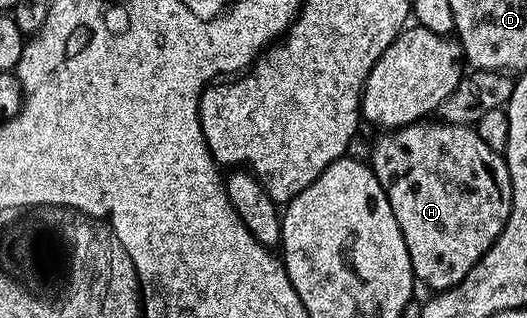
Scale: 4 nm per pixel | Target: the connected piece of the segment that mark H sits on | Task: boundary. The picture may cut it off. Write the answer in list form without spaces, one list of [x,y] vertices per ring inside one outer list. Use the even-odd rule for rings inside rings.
[[[420,121],[410,123],[407,127],[396,127],[387,129],[382,132],[383,135],[371,147],[371,159],[369,158],[369,166],[371,171],[377,177],[377,181],[381,181],[381,189],[385,189],[385,193],[389,197],[389,205],[393,205],[393,217],[397,217],[397,225],[401,225],[401,233],[405,237],[405,245],[409,249],[409,257],[411,258],[411,268],[415,274],[416,280],[420,284],[423,283],[427,287],[432,287],[432,292],[438,293],[447,291],[450,287],[455,287],[463,280],[473,269],[473,265],[479,263],[479,258],[490,249],[497,241],[497,237],[505,229],[507,218],[511,212],[511,178],[509,177],[509,169],[507,168],[506,158],[502,154],[499,155],[478,135],[474,126],[463,126],[461,124],[447,124],[440,121]]]

